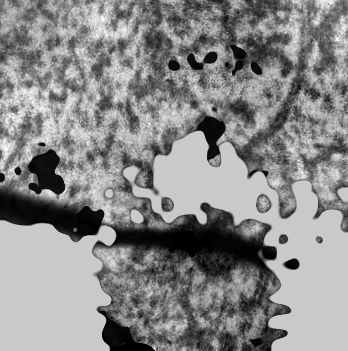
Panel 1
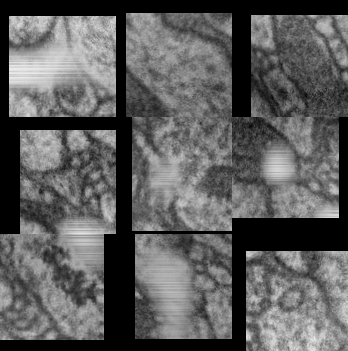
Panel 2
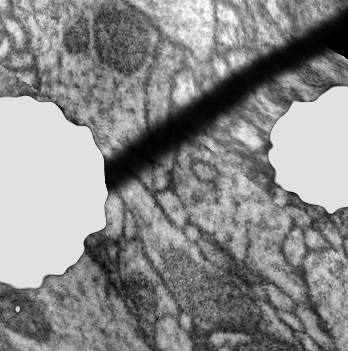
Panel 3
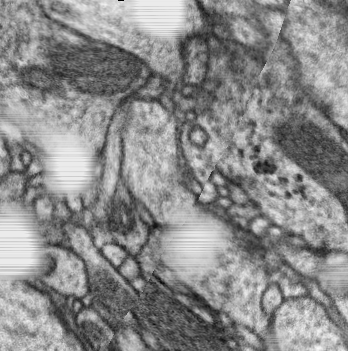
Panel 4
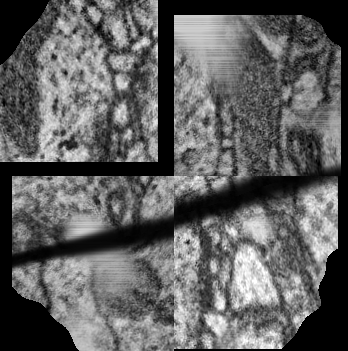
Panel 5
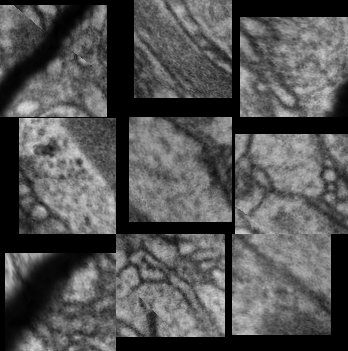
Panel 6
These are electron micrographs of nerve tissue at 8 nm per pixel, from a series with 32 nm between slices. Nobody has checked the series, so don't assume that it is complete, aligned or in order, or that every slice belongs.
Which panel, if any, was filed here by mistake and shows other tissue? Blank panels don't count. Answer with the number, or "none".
1

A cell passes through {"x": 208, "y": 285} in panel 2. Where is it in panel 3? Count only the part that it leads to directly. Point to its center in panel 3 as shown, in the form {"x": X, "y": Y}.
{"x": 294, "y": 249}

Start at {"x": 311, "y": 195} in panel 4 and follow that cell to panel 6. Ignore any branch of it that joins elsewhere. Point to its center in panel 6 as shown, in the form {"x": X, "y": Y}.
{"x": 93, "y": 170}

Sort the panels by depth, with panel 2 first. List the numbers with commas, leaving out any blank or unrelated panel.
2, 4, 6, 5, 3

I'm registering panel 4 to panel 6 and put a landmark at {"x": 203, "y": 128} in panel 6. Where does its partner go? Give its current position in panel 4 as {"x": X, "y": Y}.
{"x": 47, "y": 281}

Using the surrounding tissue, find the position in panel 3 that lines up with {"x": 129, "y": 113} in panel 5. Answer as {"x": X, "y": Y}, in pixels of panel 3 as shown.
{"x": 233, "y": 139}

